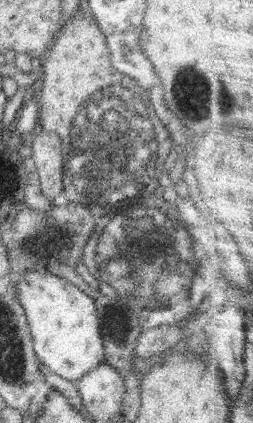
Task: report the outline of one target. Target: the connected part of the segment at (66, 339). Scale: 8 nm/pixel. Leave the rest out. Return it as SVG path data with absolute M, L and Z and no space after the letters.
M43 267L41 272L27 270L19 276L19 302L25 310L26 320L38 360L54 376L62 376L72 383L91 369L105 363L105 349L95 301L59 276Z

